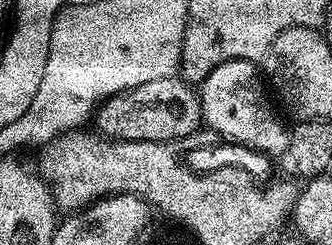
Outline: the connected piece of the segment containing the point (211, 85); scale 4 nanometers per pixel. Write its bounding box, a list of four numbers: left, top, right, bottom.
[199,60,290,156]

